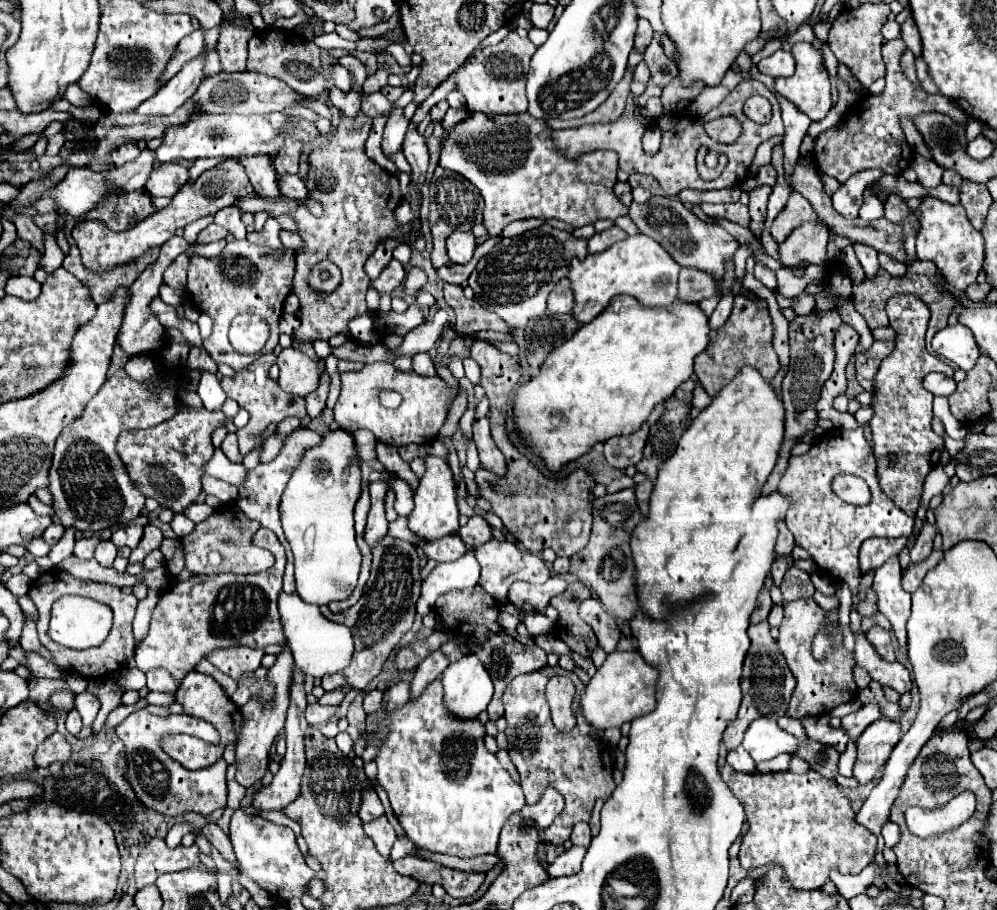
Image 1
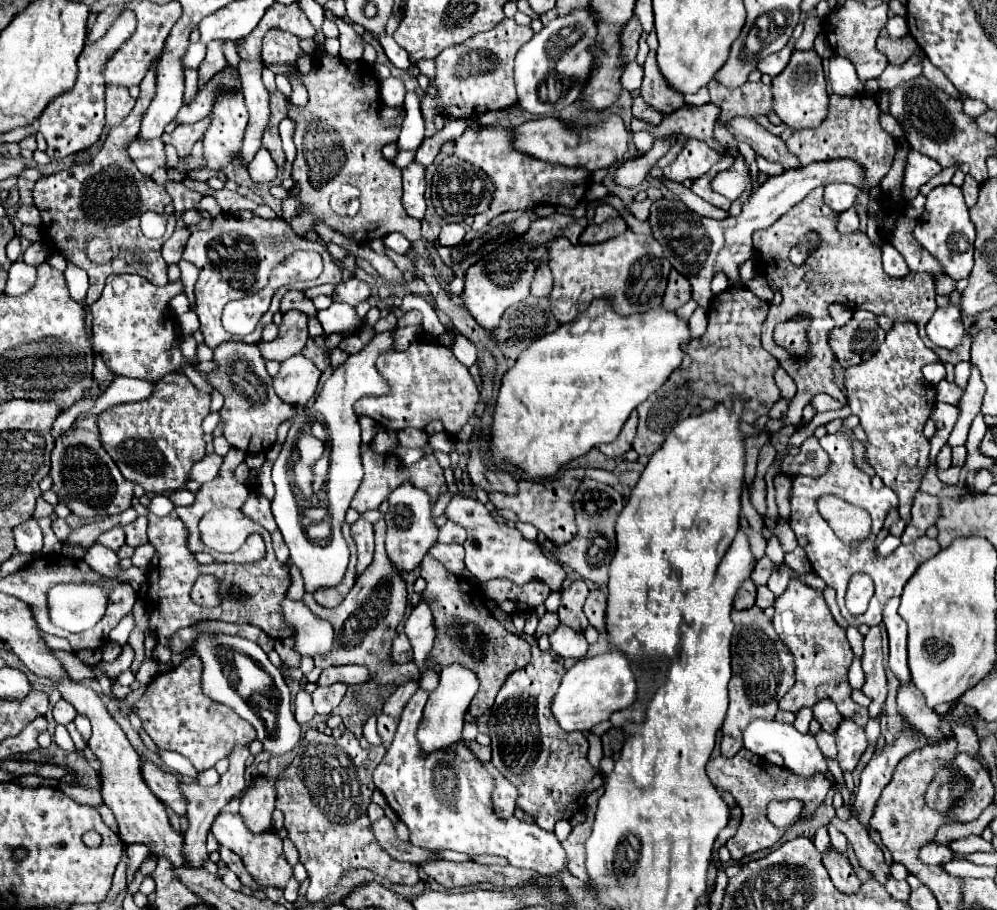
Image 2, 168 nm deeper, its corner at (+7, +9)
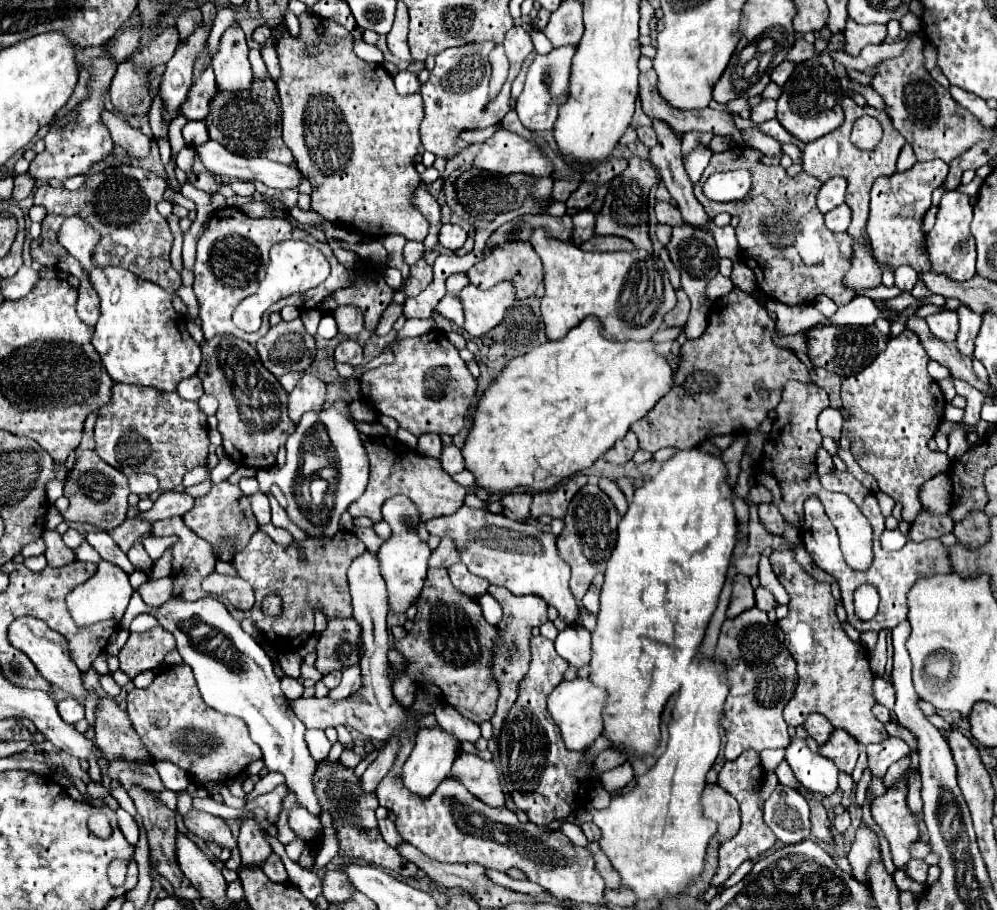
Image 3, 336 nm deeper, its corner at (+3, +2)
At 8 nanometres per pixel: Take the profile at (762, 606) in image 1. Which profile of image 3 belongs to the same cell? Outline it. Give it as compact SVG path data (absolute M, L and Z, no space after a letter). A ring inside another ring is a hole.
M737 574L733 580L733 594L731 594L731 604L727 608L727 618L737 618L741 612L751 608L755 608L755 596L749 578Z

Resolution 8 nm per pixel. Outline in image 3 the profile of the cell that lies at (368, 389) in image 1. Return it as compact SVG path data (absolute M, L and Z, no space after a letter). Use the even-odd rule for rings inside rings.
M431 330L421 338L403 338L391 342L395 360L369 370L360 378L363 399L379 414L391 416L401 428L415 436L433 434L459 434L467 422L475 400L477 382L467 364L461 360L457 348L447 340L443 330Z

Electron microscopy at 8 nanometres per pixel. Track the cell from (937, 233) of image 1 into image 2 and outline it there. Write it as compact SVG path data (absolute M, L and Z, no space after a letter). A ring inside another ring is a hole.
M945 185L945 187L935 187L927 195L927 205L923 215L917 219L915 227L915 239L933 255L941 261L945 273L953 277L955 281L969 277L973 269L973 241L975 241L975 229L969 219L969 209L963 201L961 187L955 185Z

